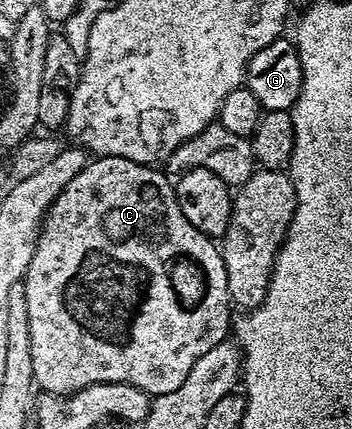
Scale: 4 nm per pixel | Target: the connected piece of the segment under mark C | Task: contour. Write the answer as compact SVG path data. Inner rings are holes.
M102 155L93 158L82 169L82 173L78 173L74 177L74 181L70 181L70 185L66 185L66 189L62 189L62 193L58 193L58 197L52 202L52 207L44 216L44 222L40 225L40 236L36 242L34 249L34 257L30 257L30 265L28 272L22 280L26 289L26 311L30 313L30 357L34 360L34 377L36 378L36 387L41 392L50 395L73 395L78 389L89 387L95 383L129 383L138 389L142 389L150 397L155 397L164 393L171 393L182 381L189 376L190 369L193 368L195 361L205 356L210 349L213 349L220 342L227 340L230 335L230 319L228 323L228 307L230 308L230 300L228 298L228 286L226 285L226 265L220 256L219 246L209 236L204 235L198 229L194 229L194 225L190 225L190 221L186 221L186 216L182 214L182 209L178 205L178 197L173 180L169 178L163 170L155 171L155 166L146 163L135 163L126 157L118 157L117 155Z

